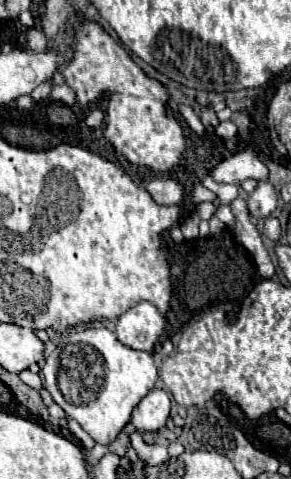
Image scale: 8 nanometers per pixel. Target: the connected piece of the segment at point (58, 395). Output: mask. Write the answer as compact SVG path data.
M86 328L64 336L42 368L44 388L98 444L110 444L130 422L136 404L154 388L158 370L150 352L138 352L118 342L108 328Z

